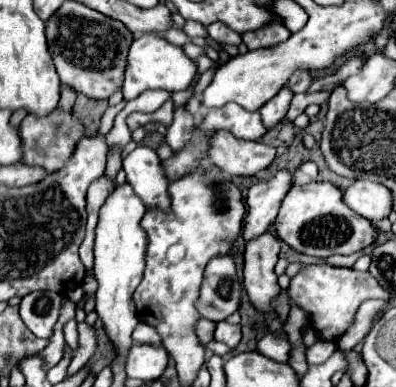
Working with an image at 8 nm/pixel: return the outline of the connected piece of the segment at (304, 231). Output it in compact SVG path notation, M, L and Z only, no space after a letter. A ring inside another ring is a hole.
M329 181L293 185L281 203L275 229L277 237L283 239L289 247L319 259L327 259L331 255L351 255L373 245L377 239L377 229L373 223L353 213L343 201L343 191Z

